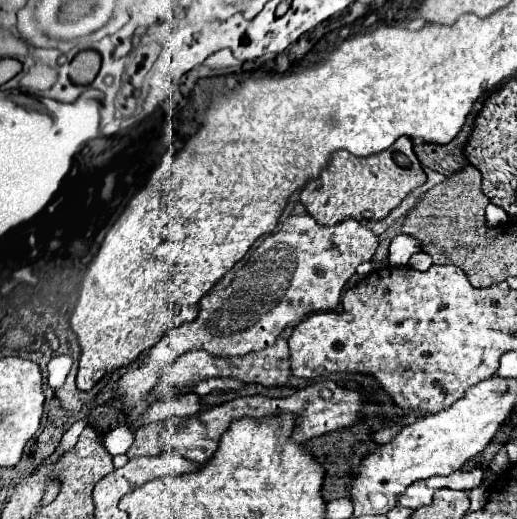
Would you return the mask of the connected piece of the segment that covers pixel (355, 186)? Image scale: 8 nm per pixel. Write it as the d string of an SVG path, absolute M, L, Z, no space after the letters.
M399 137L391 149L369 157L349 155L349 151L335 151L319 177L305 183L299 199L307 207L307 213L311 213L321 225L335 225L347 217L357 221L379 221L387 217L387 213L397 207L407 193L423 183L425 171L413 153L411 139Z

